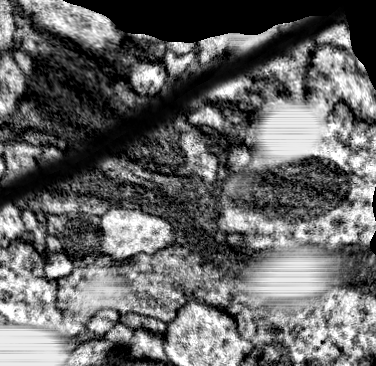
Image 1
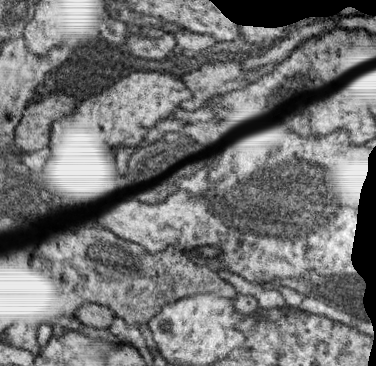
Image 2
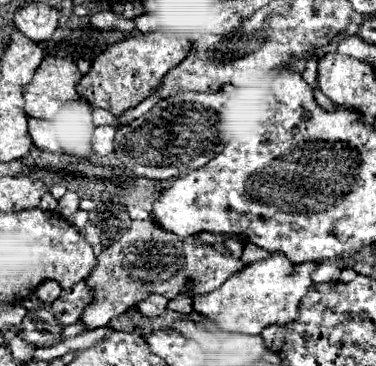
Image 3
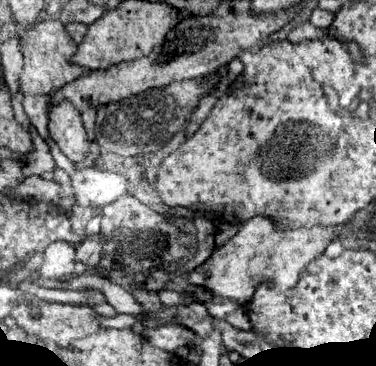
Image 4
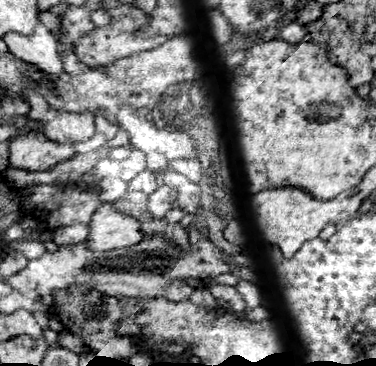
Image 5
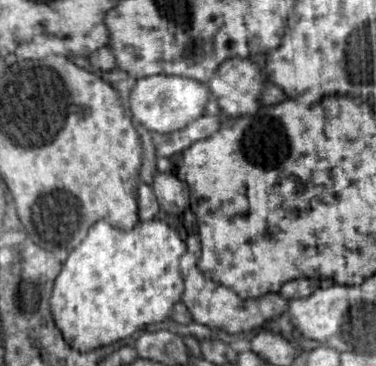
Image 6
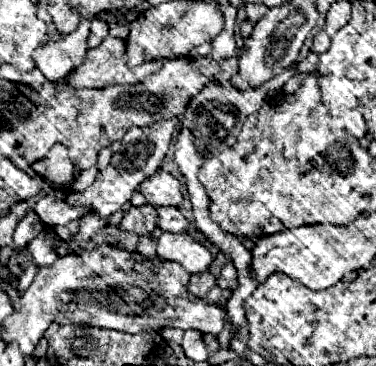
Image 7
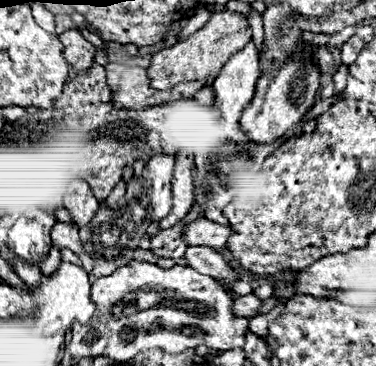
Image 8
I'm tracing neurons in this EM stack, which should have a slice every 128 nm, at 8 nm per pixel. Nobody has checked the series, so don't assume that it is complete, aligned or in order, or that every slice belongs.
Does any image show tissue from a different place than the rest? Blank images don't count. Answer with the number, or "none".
6

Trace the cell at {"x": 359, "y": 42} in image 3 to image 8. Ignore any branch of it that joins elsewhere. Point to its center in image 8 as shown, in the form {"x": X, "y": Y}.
{"x": 325, "y": 60}

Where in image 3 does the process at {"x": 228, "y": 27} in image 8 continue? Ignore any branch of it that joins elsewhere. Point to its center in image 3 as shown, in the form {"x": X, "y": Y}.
{"x": 125, "y": 76}

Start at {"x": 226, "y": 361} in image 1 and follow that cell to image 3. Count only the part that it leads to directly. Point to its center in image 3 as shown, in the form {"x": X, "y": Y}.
{"x": 267, "y": 294}

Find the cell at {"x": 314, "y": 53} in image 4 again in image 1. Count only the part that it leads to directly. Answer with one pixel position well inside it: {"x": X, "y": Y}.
{"x": 336, "y": 74}

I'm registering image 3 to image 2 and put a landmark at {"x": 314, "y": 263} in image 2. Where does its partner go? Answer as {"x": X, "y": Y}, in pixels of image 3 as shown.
{"x": 348, "y": 235}

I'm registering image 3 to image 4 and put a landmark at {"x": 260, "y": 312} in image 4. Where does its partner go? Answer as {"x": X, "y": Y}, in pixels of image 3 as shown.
{"x": 273, "y": 332}

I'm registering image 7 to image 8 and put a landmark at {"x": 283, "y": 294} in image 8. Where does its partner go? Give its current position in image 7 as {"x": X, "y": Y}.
{"x": 254, "y": 266}

